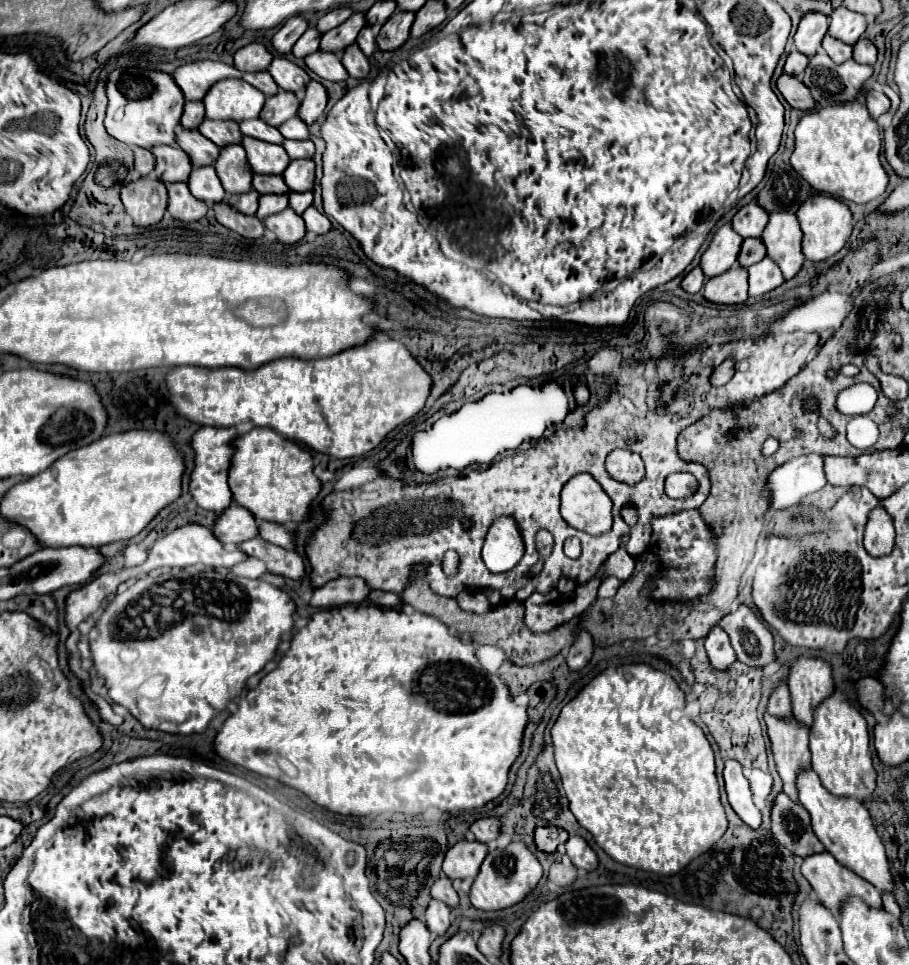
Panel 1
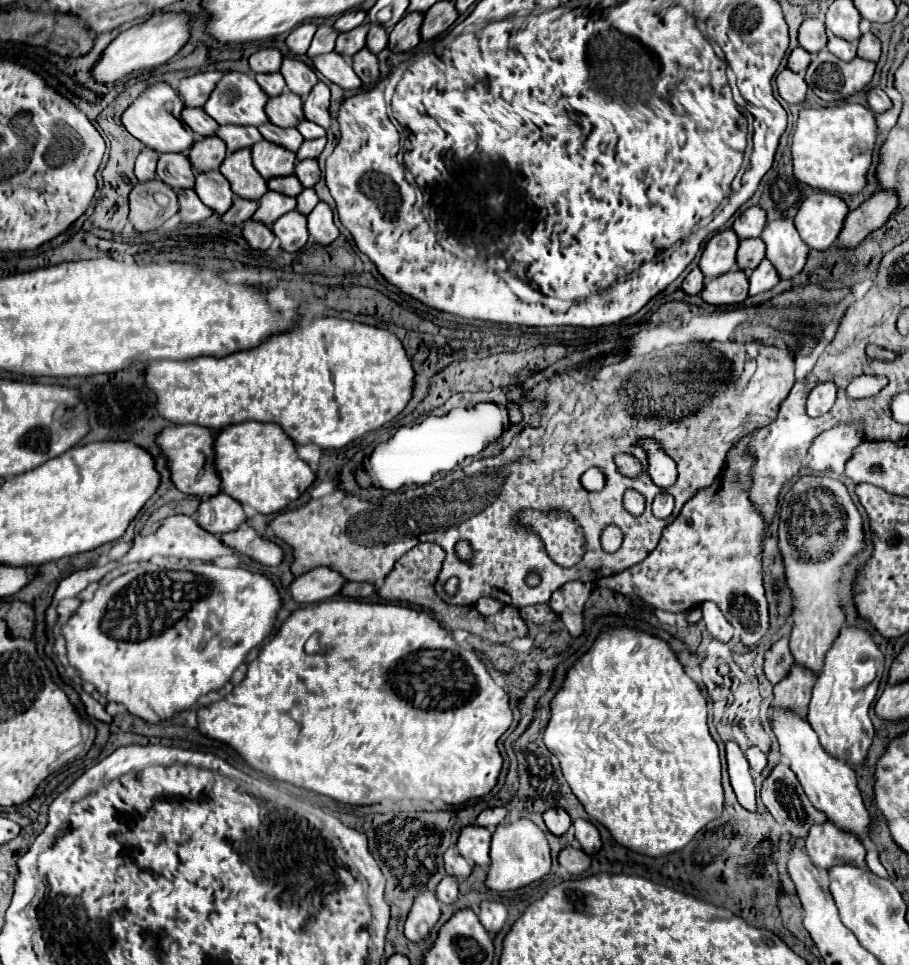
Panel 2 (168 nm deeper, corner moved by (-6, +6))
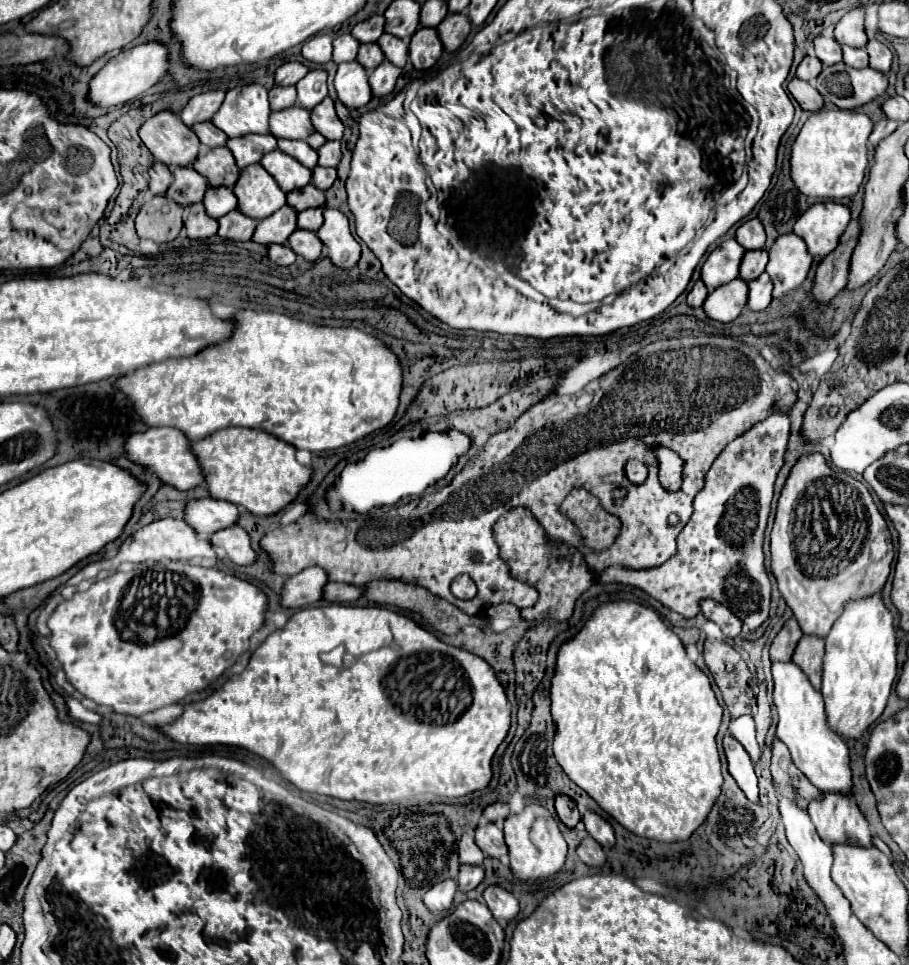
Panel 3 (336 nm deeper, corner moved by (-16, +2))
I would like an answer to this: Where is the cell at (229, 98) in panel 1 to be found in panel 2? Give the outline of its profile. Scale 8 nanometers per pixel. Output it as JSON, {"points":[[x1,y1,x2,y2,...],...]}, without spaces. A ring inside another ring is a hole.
{"points":[[228,72,212,90,204,110,222,124,260,126,268,122,264,106,268,96,258,88,256,80,242,72]]}

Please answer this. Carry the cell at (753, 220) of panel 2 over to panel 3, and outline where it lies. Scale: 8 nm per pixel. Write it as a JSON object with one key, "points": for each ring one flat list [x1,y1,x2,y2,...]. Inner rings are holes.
{"points":[[752,218,752,220,746,220,744,224,740,224,740,228,736,230,736,240,742,244,744,250,764,248,766,232,764,232,762,222,758,218]]}

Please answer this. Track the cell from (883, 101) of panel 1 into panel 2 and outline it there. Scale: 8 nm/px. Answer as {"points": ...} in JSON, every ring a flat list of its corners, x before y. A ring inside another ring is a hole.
{"points":[[872,88,872,90,868,90,868,106,874,112,886,112,892,108,892,102,882,88]]}

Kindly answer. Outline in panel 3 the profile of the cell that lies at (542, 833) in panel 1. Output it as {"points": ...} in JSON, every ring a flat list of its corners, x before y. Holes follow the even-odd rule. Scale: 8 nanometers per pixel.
{"points":[[558,796,556,798,556,814,562,820,562,824,568,826,568,828,574,828,580,822,580,812,568,796]]}

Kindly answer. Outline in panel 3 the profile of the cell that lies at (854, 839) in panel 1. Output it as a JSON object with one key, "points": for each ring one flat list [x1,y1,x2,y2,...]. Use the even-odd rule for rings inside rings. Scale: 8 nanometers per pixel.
{"points":[[792,662,772,664,772,676,774,676,774,706,778,710,776,738,788,746,796,768,800,768,800,772,804,772,804,776,808,776,808,780,820,792,852,794,850,752,846,742,826,726,822,694,810,686,804,672]]}

